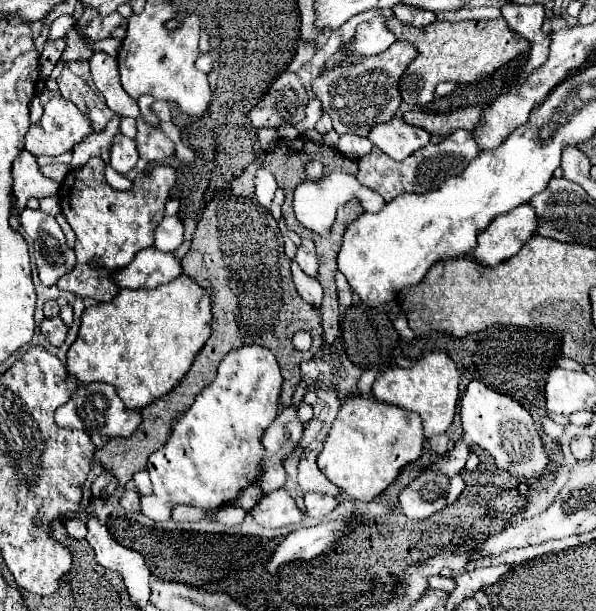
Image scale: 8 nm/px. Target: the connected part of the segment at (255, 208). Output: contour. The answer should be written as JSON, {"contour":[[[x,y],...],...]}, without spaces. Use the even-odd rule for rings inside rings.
{"contour":[[[178,183],[178,185],[180,187],[176,187],[176,191],[174,191],[176,193],[174,197],[180,199],[178,217],[196,221],[196,231],[192,235],[190,249],[182,257],[180,265],[182,265],[182,273],[186,273],[190,279],[198,281],[198,285],[202,285],[202,289],[206,289],[210,293],[212,315],[214,315],[212,317],[212,335],[206,341],[206,345],[198,351],[198,355],[196,355],[190,371],[186,373],[186,377],[170,393],[158,397],[156,401],[152,401],[152,405],[146,405],[140,411],[142,423],[138,425],[138,429],[130,437],[110,439],[103,448],[97,449],[95,452],[94,460],[102,465],[102,469],[106,473],[110,473],[118,481],[120,487],[124,487],[134,477],[134,473],[146,469],[148,457],[156,449],[160,449],[162,443],[168,441],[174,423],[190,409],[190,405],[194,403],[194,397],[214,381],[218,363],[228,351],[244,347],[244,345],[262,345],[262,347],[268,347],[270,351],[274,351],[278,365],[282,369],[282,377],[284,377],[280,405],[288,407],[292,403],[294,387],[300,381],[300,364],[302,361],[312,359],[316,349],[322,347],[322,325],[320,325],[318,309],[308,305],[294,289],[294,283],[290,279],[290,261],[284,255],[284,241],[282,241],[278,223],[272,217],[272,213],[250,197],[234,195],[232,185],[214,185],[214,183]],[[296,331],[308,331],[312,335],[310,351],[296,351],[294,349],[292,335]]]}

